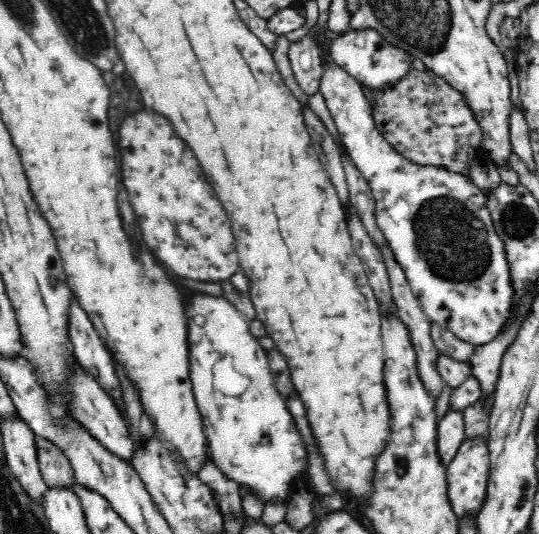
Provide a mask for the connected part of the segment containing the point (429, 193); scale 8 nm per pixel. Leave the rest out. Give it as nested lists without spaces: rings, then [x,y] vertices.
[[[331,34],[319,35],[319,46],[325,57],[319,92],[326,101],[345,149],[373,192],[376,219],[385,241],[403,267],[411,289],[421,301],[430,321],[451,331],[458,339],[480,346],[496,339],[509,323],[516,287],[513,286],[512,265],[505,242],[496,233],[488,209],[488,199],[475,184],[442,167],[417,165],[397,153],[377,129],[372,107],[359,81],[328,57]]]

